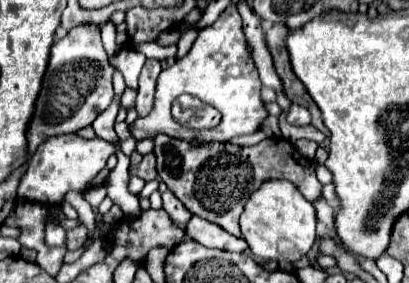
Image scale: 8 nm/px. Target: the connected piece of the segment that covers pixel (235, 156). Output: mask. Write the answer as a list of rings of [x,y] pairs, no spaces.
[[[158,134],[158,138],[154,138],[154,144],[156,144],[154,154],[158,160],[158,176],[170,188],[170,192],[192,214],[222,226],[228,234],[236,238],[242,236],[238,218],[244,210],[244,204],[264,180],[284,178],[290,180],[308,202],[320,198],[322,184],[314,174],[316,162],[304,158],[296,150],[296,146],[284,138],[266,138],[256,146],[238,148],[228,142],[210,142],[192,146],[190,142]]]

